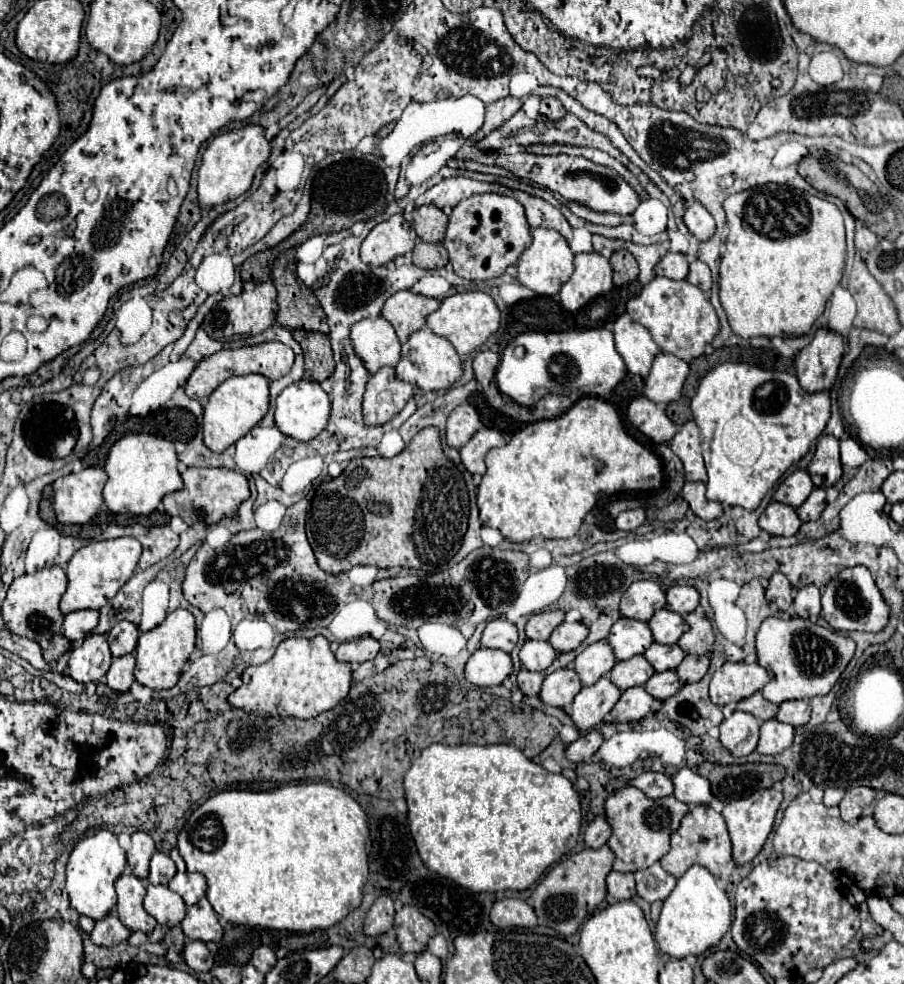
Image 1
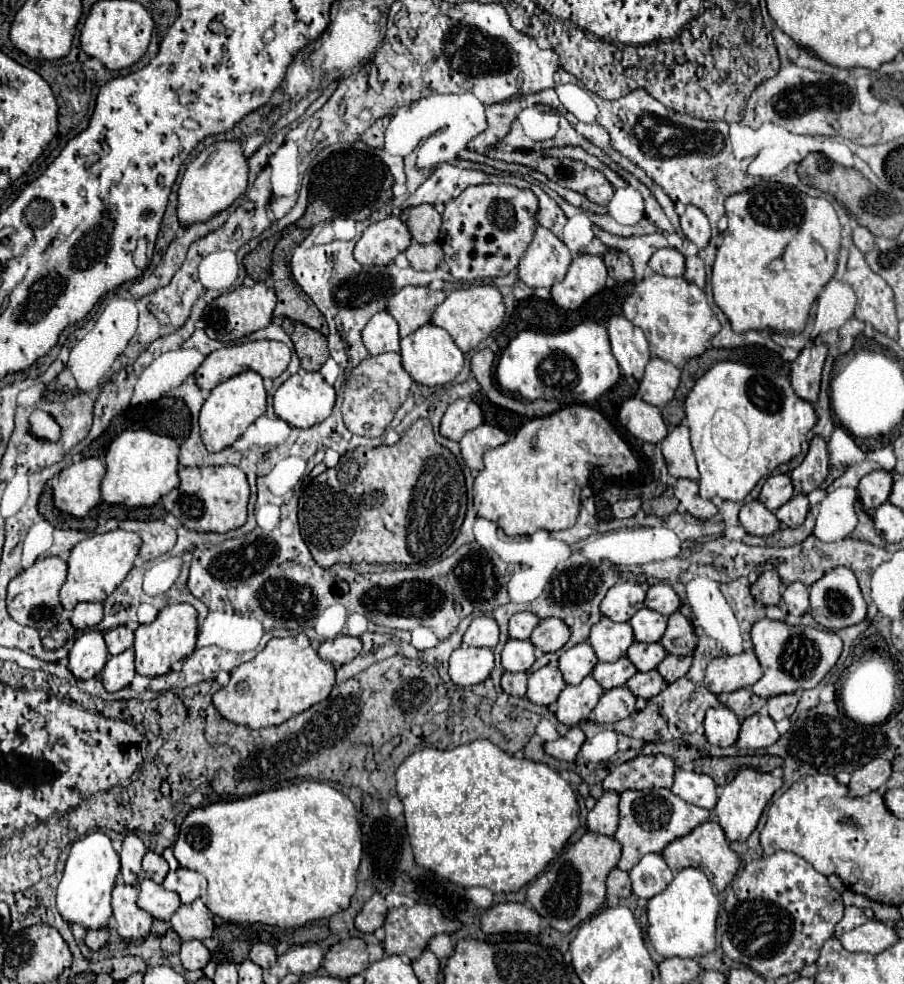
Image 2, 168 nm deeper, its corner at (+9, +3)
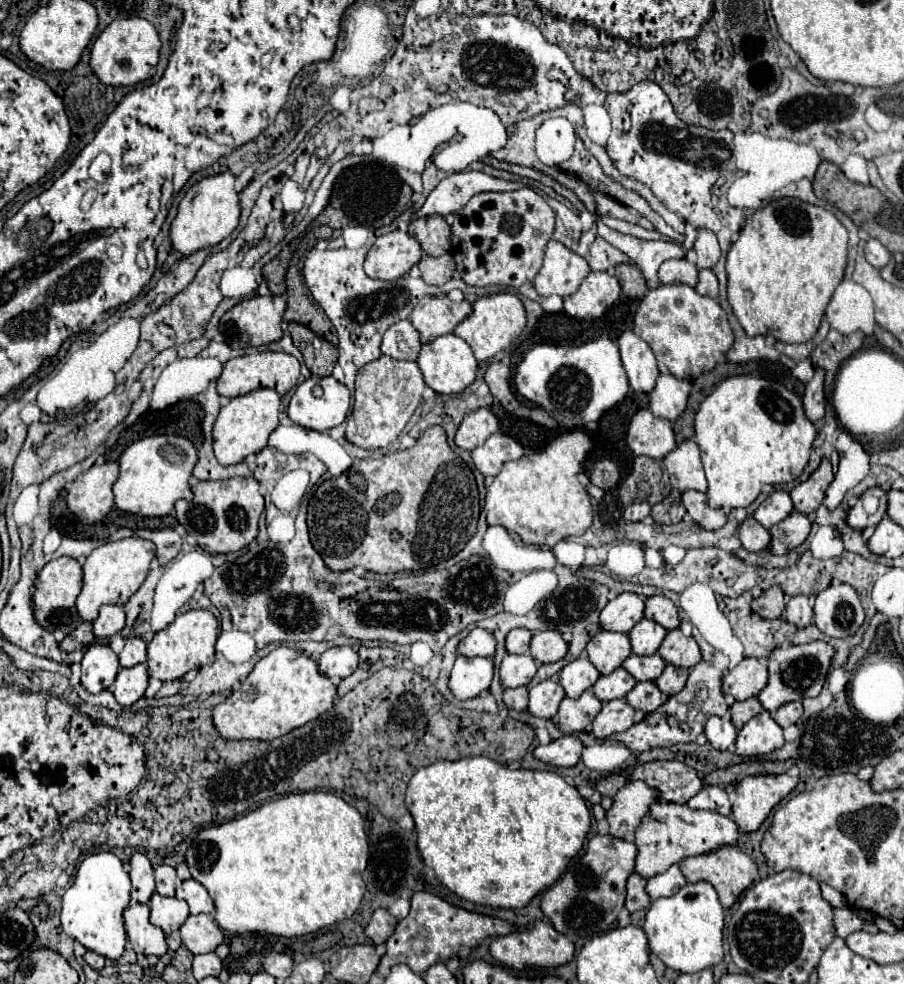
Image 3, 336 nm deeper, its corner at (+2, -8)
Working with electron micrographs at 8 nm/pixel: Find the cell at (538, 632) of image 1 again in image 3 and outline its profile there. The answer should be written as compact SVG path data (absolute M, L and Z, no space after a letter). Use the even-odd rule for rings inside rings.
M524 627L512 629L506 637L508 653L530 653L530 639L532 639L530 629L524 629Z

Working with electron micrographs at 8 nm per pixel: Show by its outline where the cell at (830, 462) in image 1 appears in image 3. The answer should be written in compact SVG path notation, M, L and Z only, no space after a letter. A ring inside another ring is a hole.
M822 459L820 467L800 485L796 485L790 491L790 497L794 501L794 511L812 515L824 499L824 493L828 489L828 485L832 483L834 475L832 475L832 465L828 459Z

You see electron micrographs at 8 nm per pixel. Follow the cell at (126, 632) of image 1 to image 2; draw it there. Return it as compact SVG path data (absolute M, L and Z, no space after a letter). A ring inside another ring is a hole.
M117 626L105 634L105 642L107 642L109 654L121 654L133 646L133 630L125 626Z

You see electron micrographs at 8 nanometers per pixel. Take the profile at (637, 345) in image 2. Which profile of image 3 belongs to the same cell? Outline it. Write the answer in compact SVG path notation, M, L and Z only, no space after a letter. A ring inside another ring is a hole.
M624 331L618 339L618 345L630 387L638 393L650 393L658 377L656 357L652 349L644 339L634 335L632 331Z

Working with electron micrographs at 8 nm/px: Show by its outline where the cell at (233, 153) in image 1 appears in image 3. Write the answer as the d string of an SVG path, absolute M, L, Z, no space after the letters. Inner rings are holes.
M224 171L214 177L206 177L206 179L198 181L196 185L192 185L186 191L186 195L182 197L182 201L178 205L178 215L170 227L172 247L178 253L190 255L198 249L212 247L236 229L236 225L240 221L240 195L234 191L234 183L236 183L234 173Z

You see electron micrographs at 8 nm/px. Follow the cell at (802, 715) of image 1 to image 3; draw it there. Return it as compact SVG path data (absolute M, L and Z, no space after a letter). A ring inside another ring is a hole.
M792 701L792 703L782 705L782 707L776 711L774 721L776 721L782 729L786 729L786 727L794 725L800 717L802 717L802 701Z

